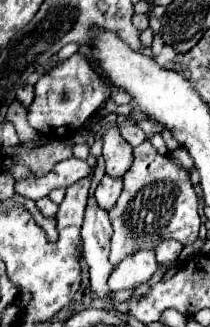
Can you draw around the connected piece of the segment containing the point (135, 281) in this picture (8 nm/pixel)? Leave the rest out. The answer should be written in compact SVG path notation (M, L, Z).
M154 250L134 252L132 256L124 258L108 278L108 286L112 292L130 290L146 284L158 272L158 260Z

